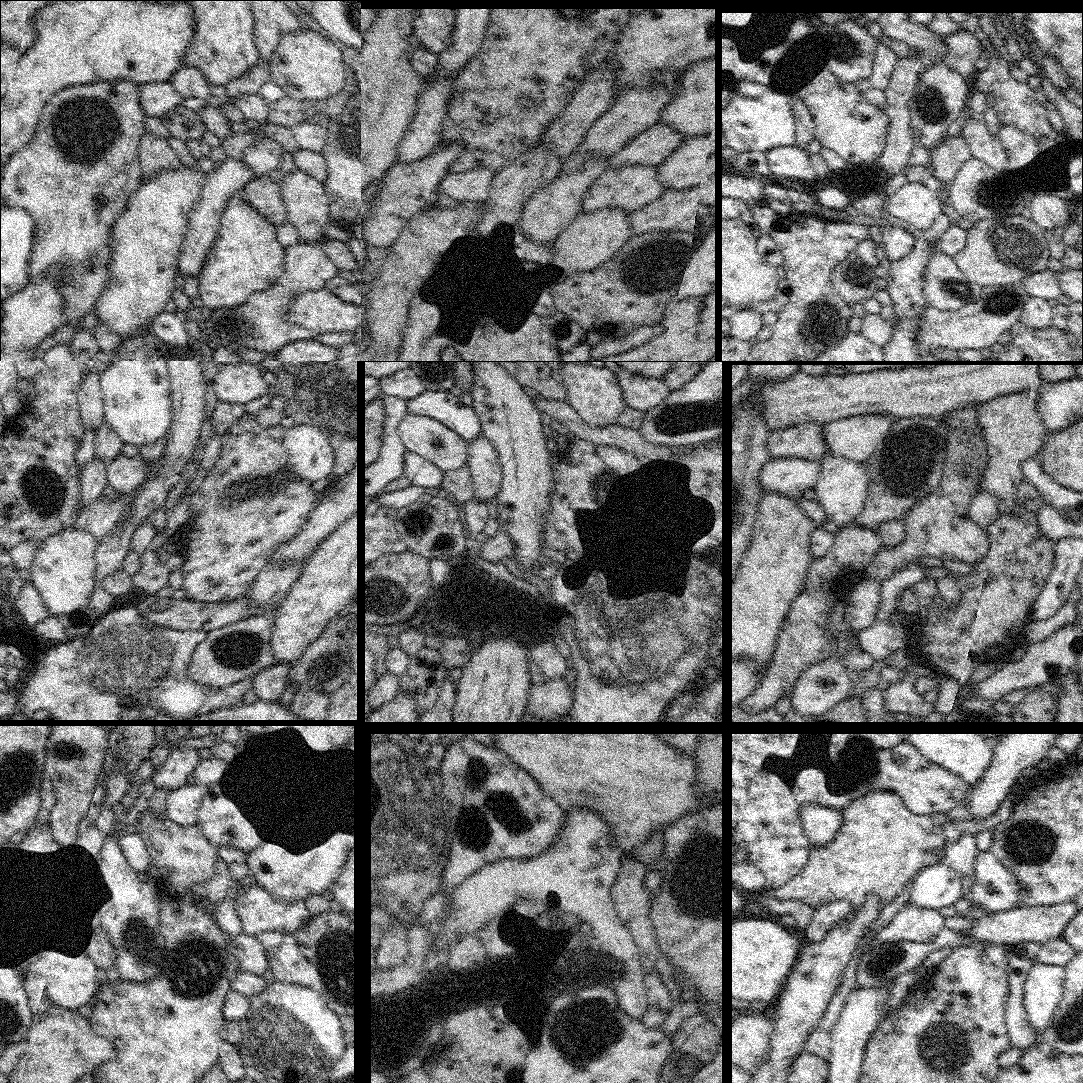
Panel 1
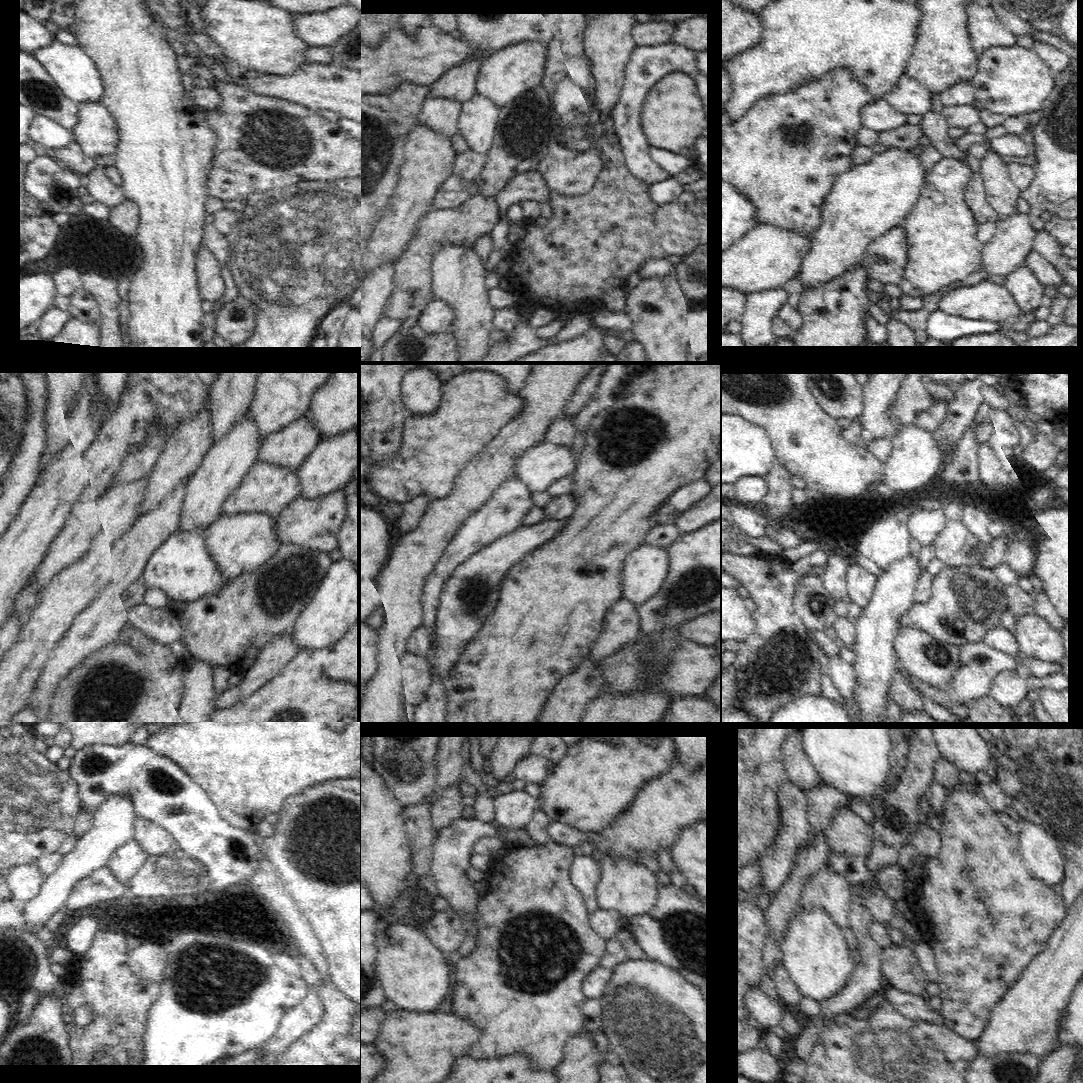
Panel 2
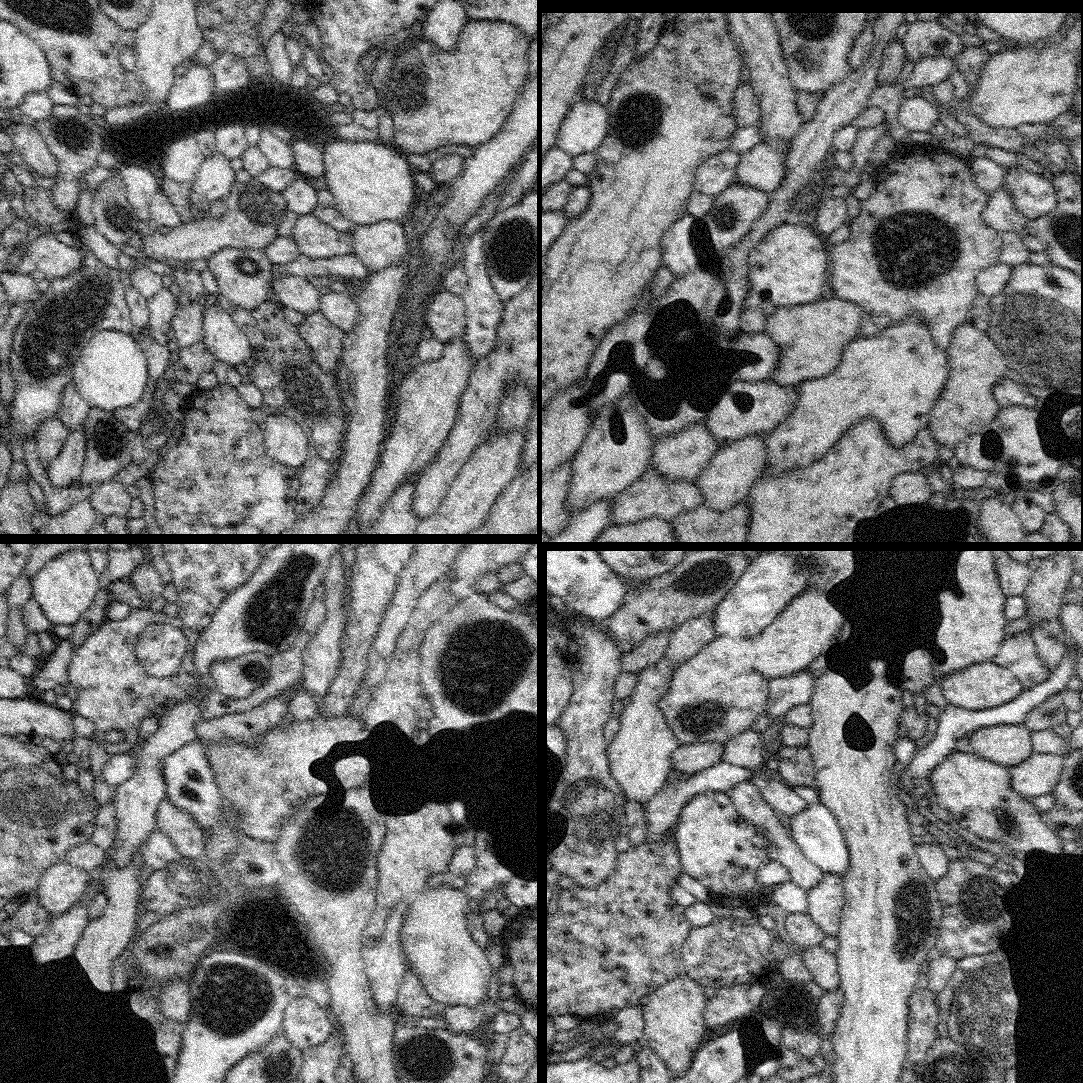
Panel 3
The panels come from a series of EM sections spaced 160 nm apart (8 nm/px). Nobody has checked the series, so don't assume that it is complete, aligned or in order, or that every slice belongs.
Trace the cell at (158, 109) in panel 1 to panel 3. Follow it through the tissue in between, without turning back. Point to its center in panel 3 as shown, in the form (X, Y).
(907, 490)

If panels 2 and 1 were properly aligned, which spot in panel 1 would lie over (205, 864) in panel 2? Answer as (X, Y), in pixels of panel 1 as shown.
(579, 914)

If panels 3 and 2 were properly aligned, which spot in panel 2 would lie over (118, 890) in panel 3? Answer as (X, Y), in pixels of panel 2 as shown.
(96, 879)

